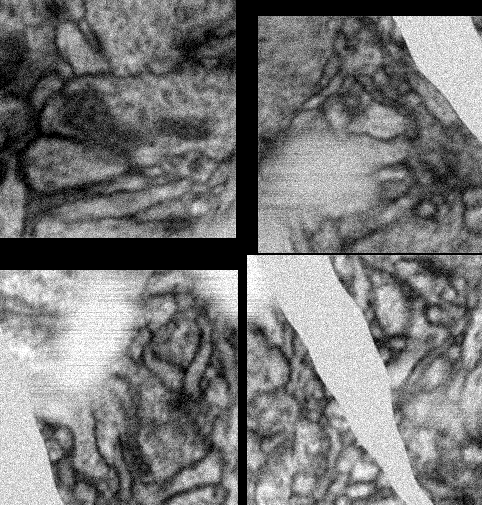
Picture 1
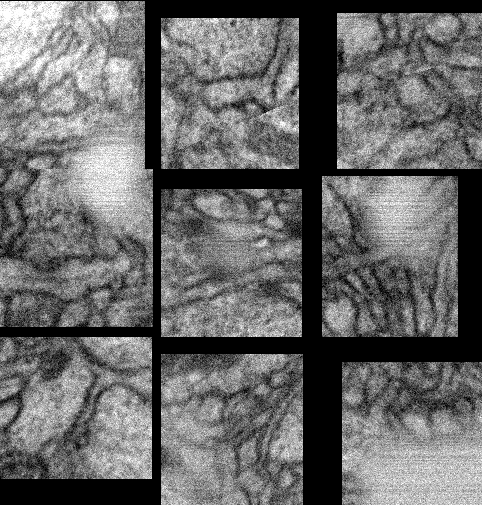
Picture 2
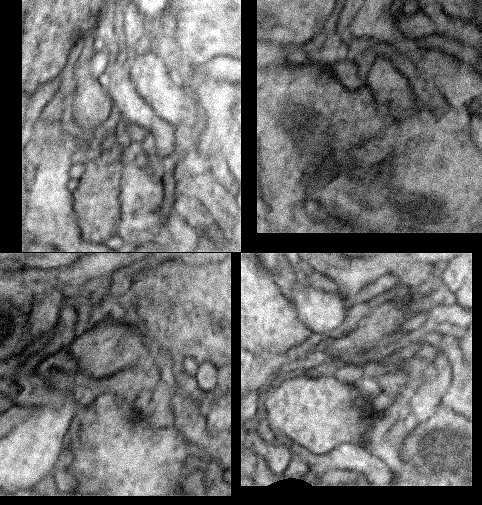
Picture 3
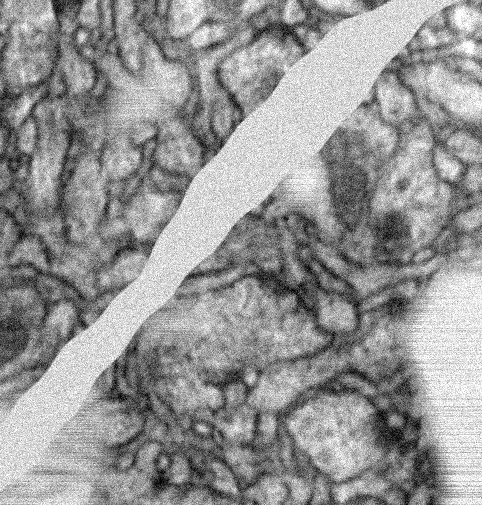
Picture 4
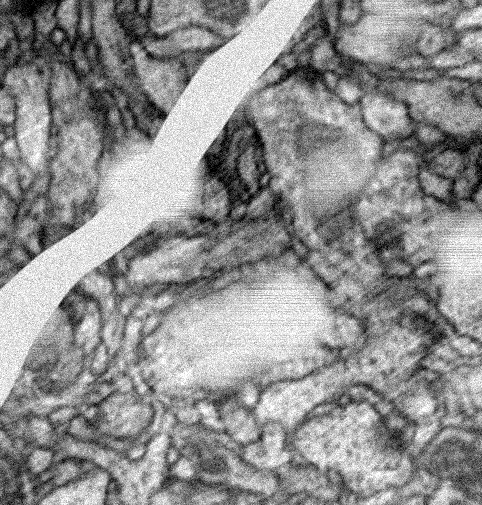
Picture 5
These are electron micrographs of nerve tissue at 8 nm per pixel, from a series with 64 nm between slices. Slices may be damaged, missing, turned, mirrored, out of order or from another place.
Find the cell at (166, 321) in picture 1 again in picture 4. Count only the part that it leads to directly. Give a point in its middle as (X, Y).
(397, 105)

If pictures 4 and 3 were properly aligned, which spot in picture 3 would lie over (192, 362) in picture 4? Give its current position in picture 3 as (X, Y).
(188, 293)

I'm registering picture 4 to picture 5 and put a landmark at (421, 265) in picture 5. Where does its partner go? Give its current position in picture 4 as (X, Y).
(420, 250)

